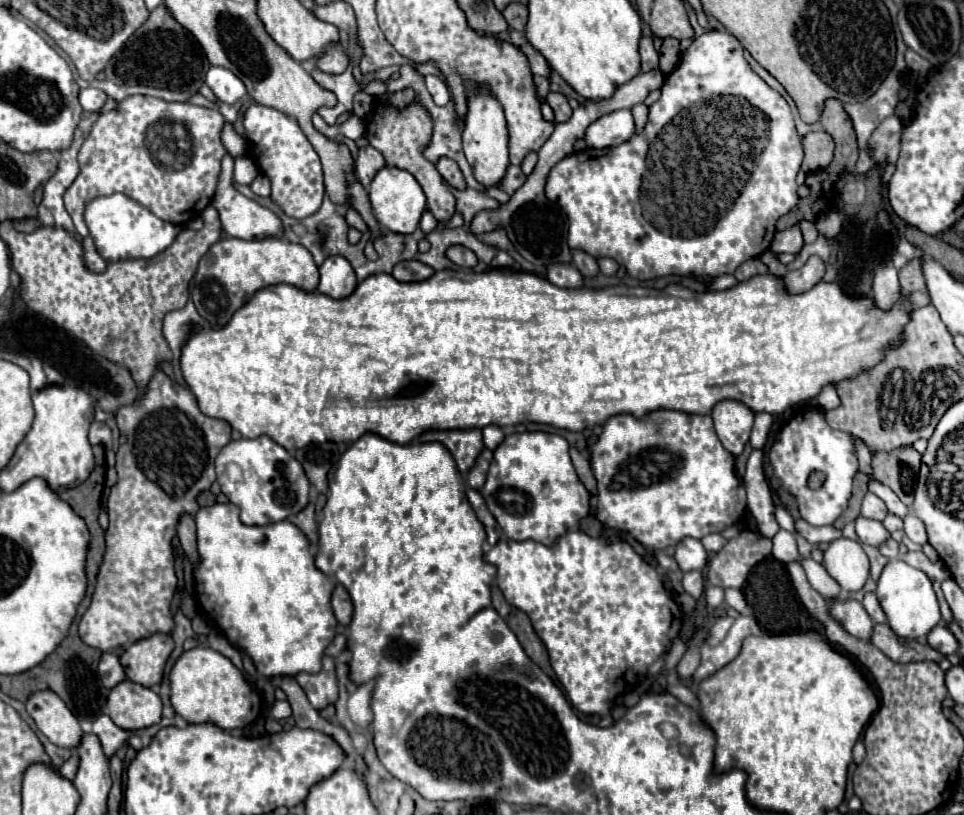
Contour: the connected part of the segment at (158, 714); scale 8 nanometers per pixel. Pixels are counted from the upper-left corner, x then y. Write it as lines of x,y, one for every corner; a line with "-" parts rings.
124,680
110,690
104,712
122,730
142,730
162,718
162,700
150,688

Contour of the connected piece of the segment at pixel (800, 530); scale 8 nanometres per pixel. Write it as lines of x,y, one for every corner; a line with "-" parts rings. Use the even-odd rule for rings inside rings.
798,518
794,522
794,530
796,534
800,534
802,538
806,538
810,544
824,544
824,542
832,542
836,538
840,538
840,530
832,528
832,526
822,526
822,528
816,528
816,526
810,526
808,522
804,522
802,518

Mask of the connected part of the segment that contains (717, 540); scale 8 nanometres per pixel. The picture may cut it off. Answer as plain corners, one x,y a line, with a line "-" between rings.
708,534
708,536
702,538
702,544
704,544
704,548
708,552
720,552
722,546
724,546
724,542
728,542
728,540
722,534

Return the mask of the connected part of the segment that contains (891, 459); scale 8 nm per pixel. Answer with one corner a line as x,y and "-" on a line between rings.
902,446
890,452
874,452
872,468
874,476
882,484
890,486
906,506
912,506
920,470
920,454
912,446

